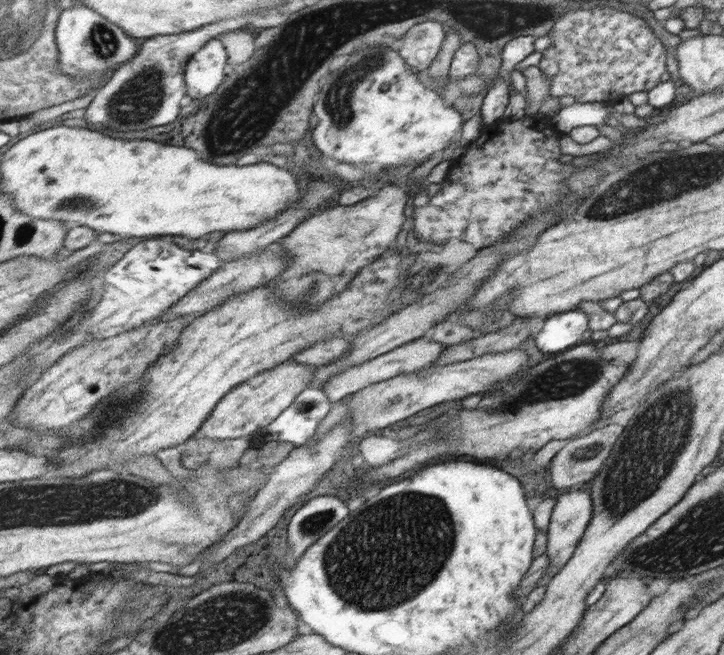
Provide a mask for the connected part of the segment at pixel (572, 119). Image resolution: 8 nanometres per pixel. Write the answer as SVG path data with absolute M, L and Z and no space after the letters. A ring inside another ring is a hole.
M604 102L573 103L561 106L552 116L552 123L559 134L567 134L572 128L578 126L595 126L607 123L613 108L606 107Z

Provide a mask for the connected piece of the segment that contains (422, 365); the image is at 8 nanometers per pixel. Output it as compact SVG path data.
M422 337L417 338L411 342L403 343L401 346L397 346L397 348L393 348L389 353L375 356L372 360L357 364L357 366L349 367L345 371L337 373L321 389L325 392L328 401L334 403L341 400L341 398L345 398L345 396L349 396L349 394L375 384L375 382L381 382L402 373L415 374L419 370L427 369L431 366L431 362L435 361L441 355L443 348L445 347L441 343L427 342Z

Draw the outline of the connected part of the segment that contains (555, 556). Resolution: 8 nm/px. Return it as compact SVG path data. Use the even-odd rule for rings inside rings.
M573 490L556 498L546 528L548 570L542 578L551 578L571 558L592 515L588 490Z

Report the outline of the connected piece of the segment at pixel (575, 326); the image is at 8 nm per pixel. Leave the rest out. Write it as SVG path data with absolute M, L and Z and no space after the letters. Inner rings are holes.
M579 309L545 317L541 330L532 339L541 352L565 352L577 344L587 330L587 315Z

